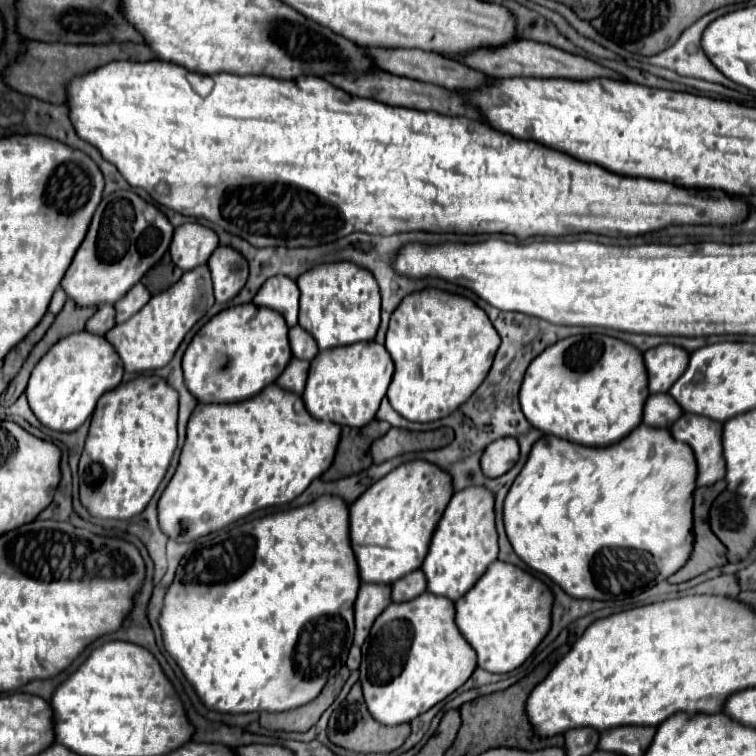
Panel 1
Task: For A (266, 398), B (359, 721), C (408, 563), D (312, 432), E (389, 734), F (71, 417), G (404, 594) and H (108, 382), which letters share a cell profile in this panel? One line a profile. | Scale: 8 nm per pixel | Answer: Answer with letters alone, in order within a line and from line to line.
A D
B E
C
F H
G

